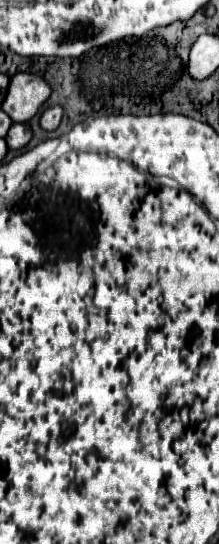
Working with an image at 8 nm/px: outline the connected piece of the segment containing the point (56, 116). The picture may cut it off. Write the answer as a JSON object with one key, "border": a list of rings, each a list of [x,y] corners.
{"border":[[[52,106],[52,108],[48,108],[48,110],[42,112],[40,126],[44,130],[56,130],[58,124],[60,124],[60,120],[62,120],[62,108],[60,106]]]}

